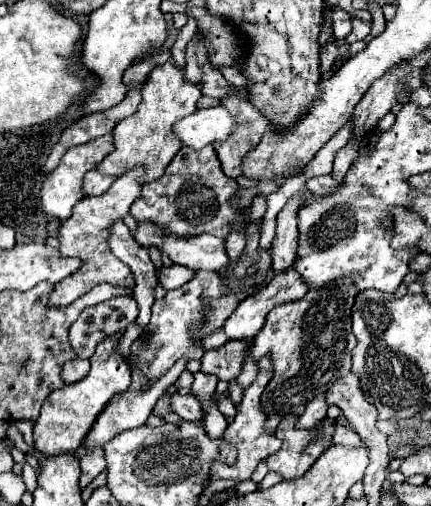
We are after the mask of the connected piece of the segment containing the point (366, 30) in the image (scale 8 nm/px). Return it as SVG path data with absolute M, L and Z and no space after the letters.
M352 17L352 31L350 35L346 37L346 43L352 45L352 43L357 41L362 41L365 37L370 34L372 26L364 26L364 22L357 17Z

